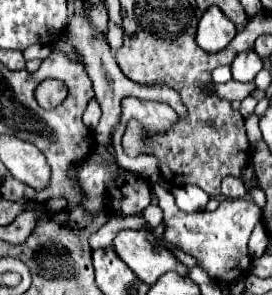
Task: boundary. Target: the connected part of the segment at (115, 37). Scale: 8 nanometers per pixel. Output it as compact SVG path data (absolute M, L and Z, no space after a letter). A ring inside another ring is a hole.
M109 22L109 34L107 34L107 42L111 46L113 52L117 52L121 48L121 42L123 42L123 30L117 28L113 22Z

